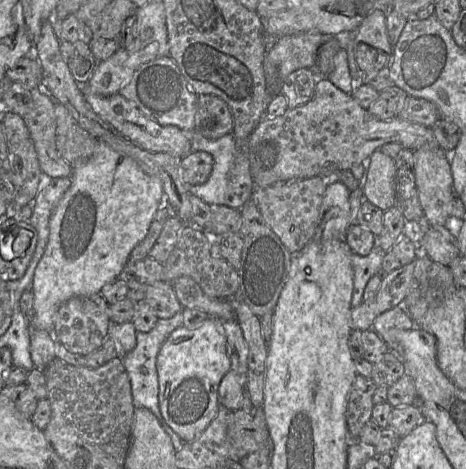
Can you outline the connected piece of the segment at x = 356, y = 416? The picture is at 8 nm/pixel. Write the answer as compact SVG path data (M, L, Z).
M356 375L347 399L346 423L351 440L358 440L364 425L371 419L372 396L377 385L371 378Z

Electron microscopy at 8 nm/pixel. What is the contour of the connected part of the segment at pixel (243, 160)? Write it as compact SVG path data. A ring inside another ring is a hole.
M198 132L190 134L190 152L205 151L213 157L213 168L208 180L200 185L185 184L185 189L190 195L194 195L210 206L227 206L240 209L251 198L256 189L250 174L248 158L248 144L246 148L239 150L232 133L219 139L210 140Z

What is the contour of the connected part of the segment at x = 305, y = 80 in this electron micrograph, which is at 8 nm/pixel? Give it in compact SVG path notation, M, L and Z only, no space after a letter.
M300 68L282 82L280 94L285 96L288 109L304 105L313 98L318 79L314 69Z

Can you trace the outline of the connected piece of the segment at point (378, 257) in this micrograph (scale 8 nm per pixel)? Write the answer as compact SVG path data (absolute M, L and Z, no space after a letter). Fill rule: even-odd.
M376 245L366 256L352 253L353 292L351 306L354 308L362 302L363 291L372 276L382 272L382 259L385 252Z

